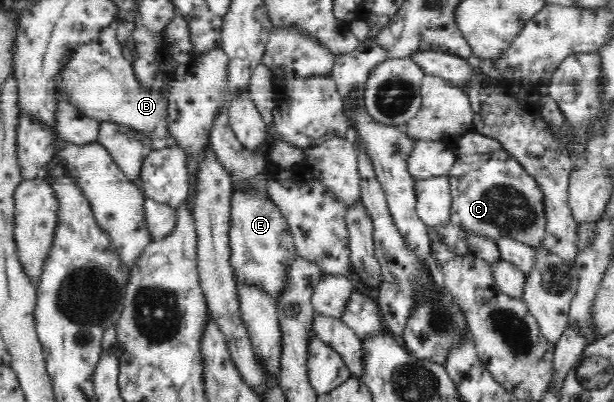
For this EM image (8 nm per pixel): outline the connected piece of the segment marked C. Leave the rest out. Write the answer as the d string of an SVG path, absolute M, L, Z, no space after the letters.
M507 151L497 154L461 154L453 164L448 176L450 182L450 223L457 224L471 235L499 242L509 239L525 247L539 249L546 240L548 228L548 201L537 177Z

